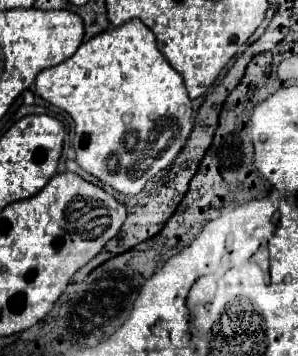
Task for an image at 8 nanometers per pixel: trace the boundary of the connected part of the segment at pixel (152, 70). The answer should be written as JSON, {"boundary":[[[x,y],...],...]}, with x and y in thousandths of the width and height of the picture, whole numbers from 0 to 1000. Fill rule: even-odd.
{"boundary":[[[463,51],[409,73],[349,84],[342,96],[282,118],[242,163],[215,169],[195,185],[141,197],[121,213],[121,258],[148,281],[181,292],[188,303],[221,309],[242,326],[255,348],[242,416],[255,427],[262,466],[315,489],[349,517],[383,522],[383,534],[409,545],[463,545],[497,500],[577,461],[584,438],[617,416],[644,371],[644,287],[624,264],[617,225],[537,152],[517,96]],[[436,382],[456,382],[456,404],[430,399]],[[376,433],[403,444],[389,483],[356,478],[356,455]]]}

